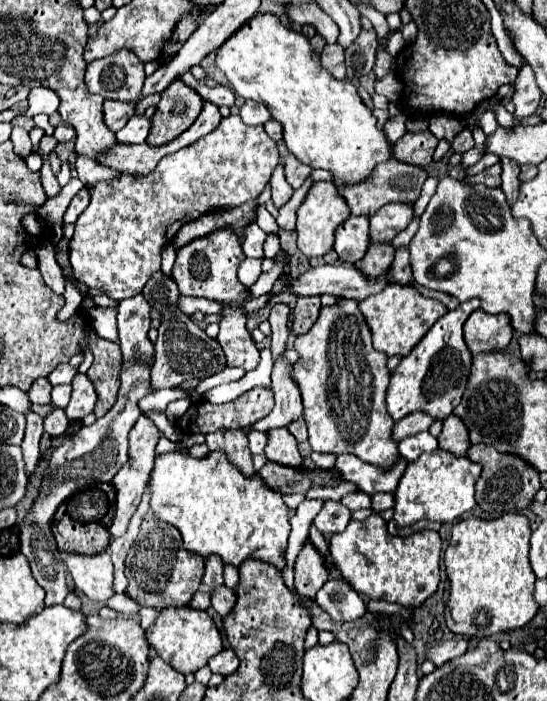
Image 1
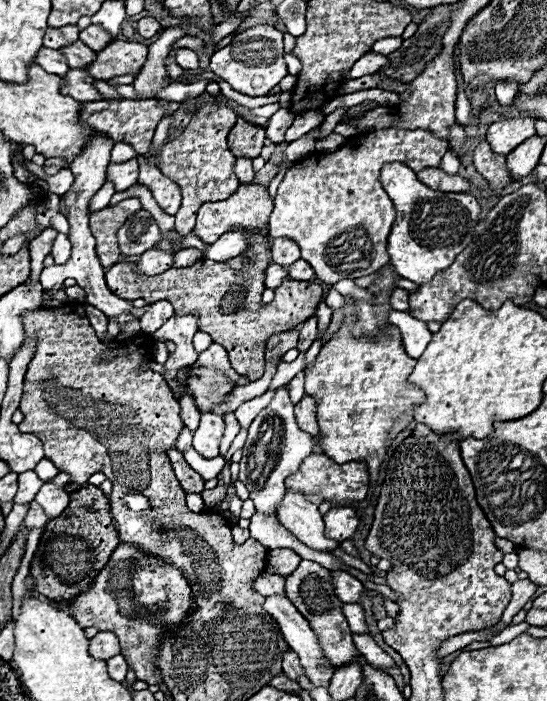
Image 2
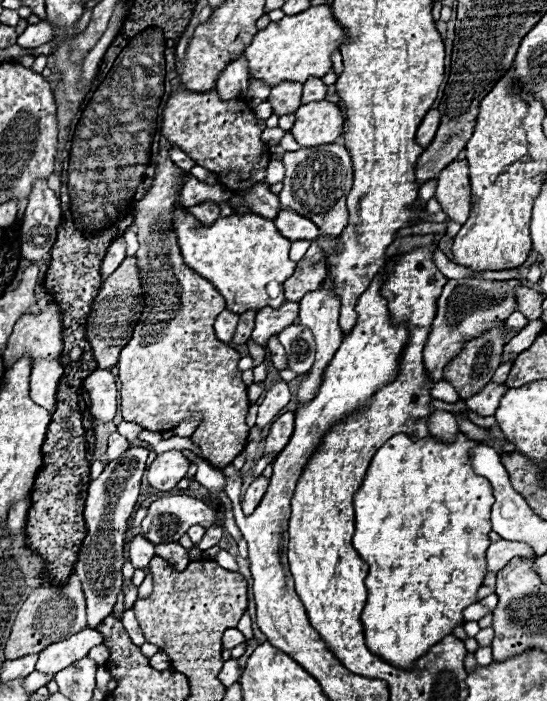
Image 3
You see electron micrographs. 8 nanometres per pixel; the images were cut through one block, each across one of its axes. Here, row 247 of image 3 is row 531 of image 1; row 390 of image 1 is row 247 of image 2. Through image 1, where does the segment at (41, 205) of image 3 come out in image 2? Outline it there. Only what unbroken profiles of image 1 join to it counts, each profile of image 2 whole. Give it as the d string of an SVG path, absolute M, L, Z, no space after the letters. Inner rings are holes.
M140 210L140 212L132 214L118 230L120 252L122 252L122 256L142 254L148 248L152 248L160 240L160 236L162 236L162 232L156 226L154 218L146 210Z

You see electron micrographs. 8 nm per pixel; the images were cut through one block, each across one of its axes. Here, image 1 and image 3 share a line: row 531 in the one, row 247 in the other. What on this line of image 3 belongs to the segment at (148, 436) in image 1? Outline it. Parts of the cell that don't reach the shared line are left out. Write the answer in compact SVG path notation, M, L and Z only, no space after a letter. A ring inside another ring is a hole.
M122 240L112 242L106 256L104 256L104 260L102 260L102 276L104 278L110 276L122 264L124 258L126 258L126 244Z

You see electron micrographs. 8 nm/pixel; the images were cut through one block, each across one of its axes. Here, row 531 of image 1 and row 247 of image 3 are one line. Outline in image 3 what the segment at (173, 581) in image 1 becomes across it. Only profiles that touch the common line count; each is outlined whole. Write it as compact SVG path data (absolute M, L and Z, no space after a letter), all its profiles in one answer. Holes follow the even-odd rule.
M162 148L156 158L156 178L150 192L136 204L134 224L138 226L138 242L140 248L136 252L140 276L144 284L146 306L140 316L140 322L134 328L132 340L124 346L118 360L120 370L120 412L126 422L138 422L146 430L166 432L176 428L180 422L188 420L194 414L202 414L202 420L196 432L190 436L194 446L198 448L198 456L208 460L214 468L224 470L232 460L244 450L250 428L246 426L246 412L250 406L248 386L242 382L242 372L238 370L240 352L232 346L220 342L214 336L214 320L226 308L224 298L204 280L192 272L182 256L176 242L176 234L172 230L172 210L178 206L174 194L174 174L180 170L168 158L170 148Z

